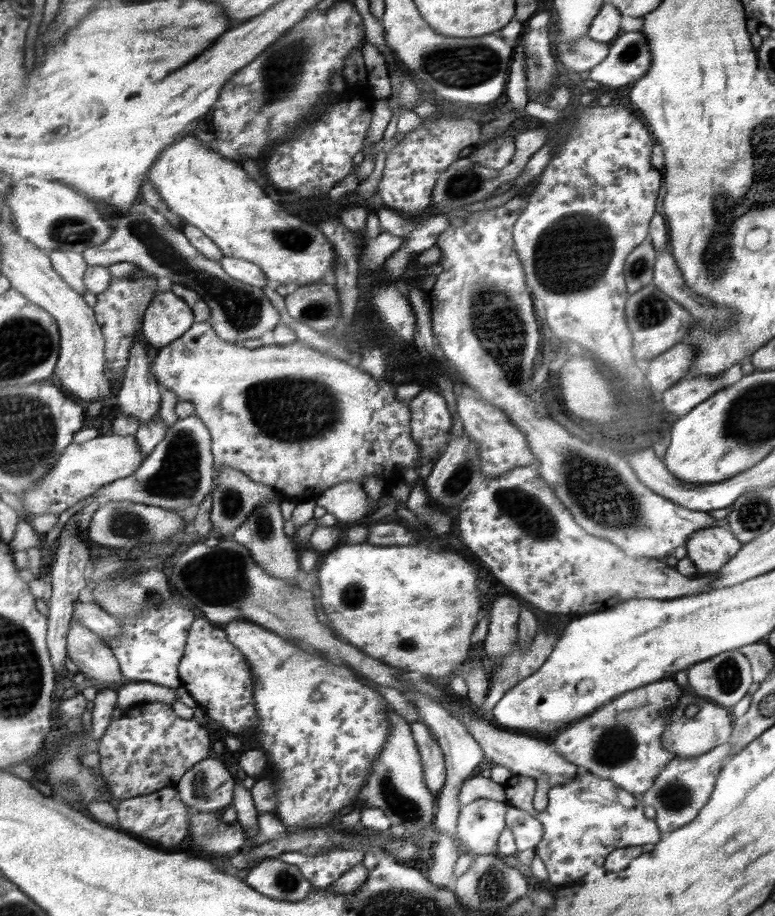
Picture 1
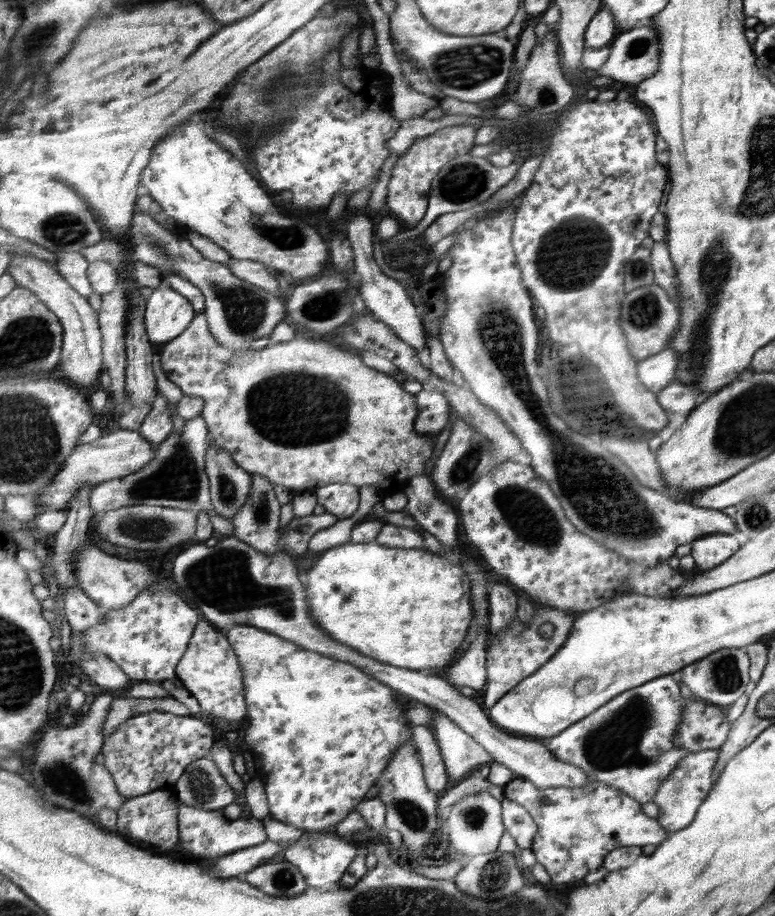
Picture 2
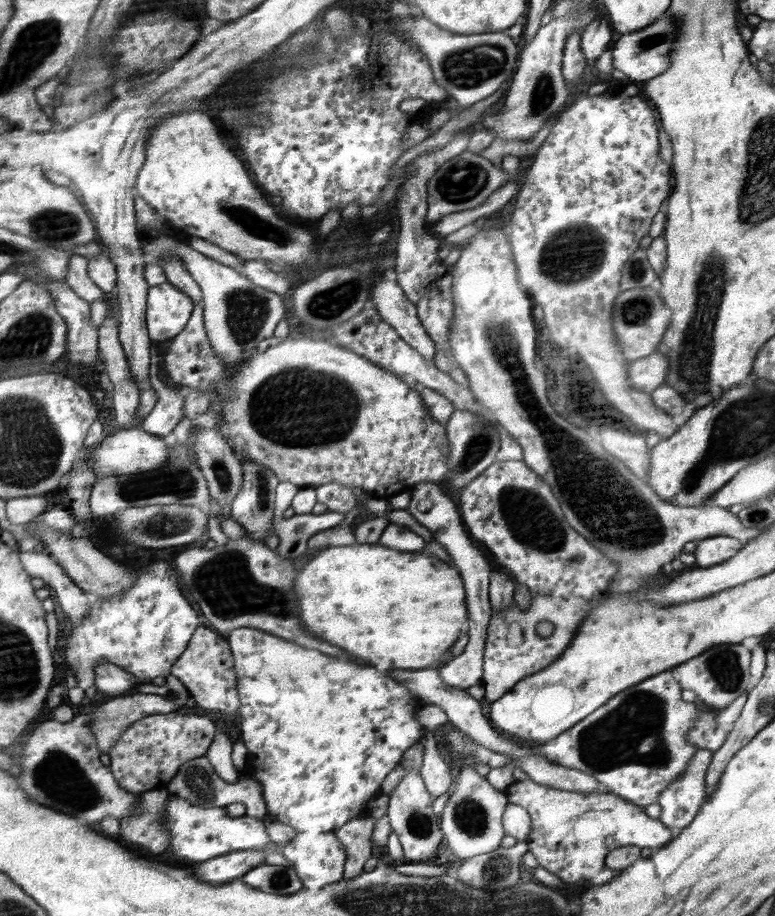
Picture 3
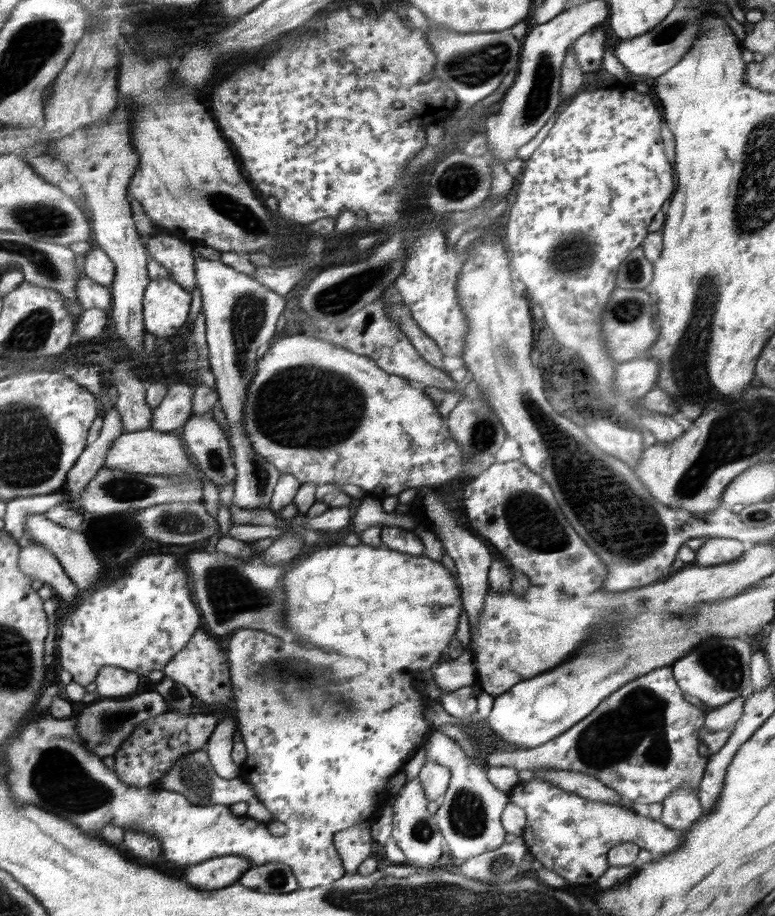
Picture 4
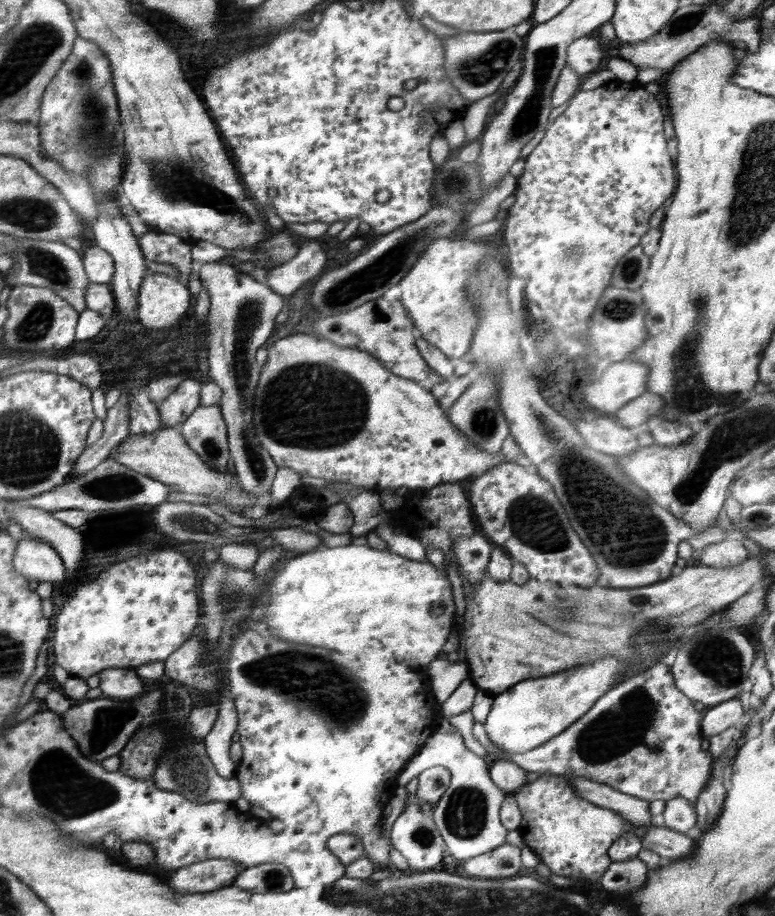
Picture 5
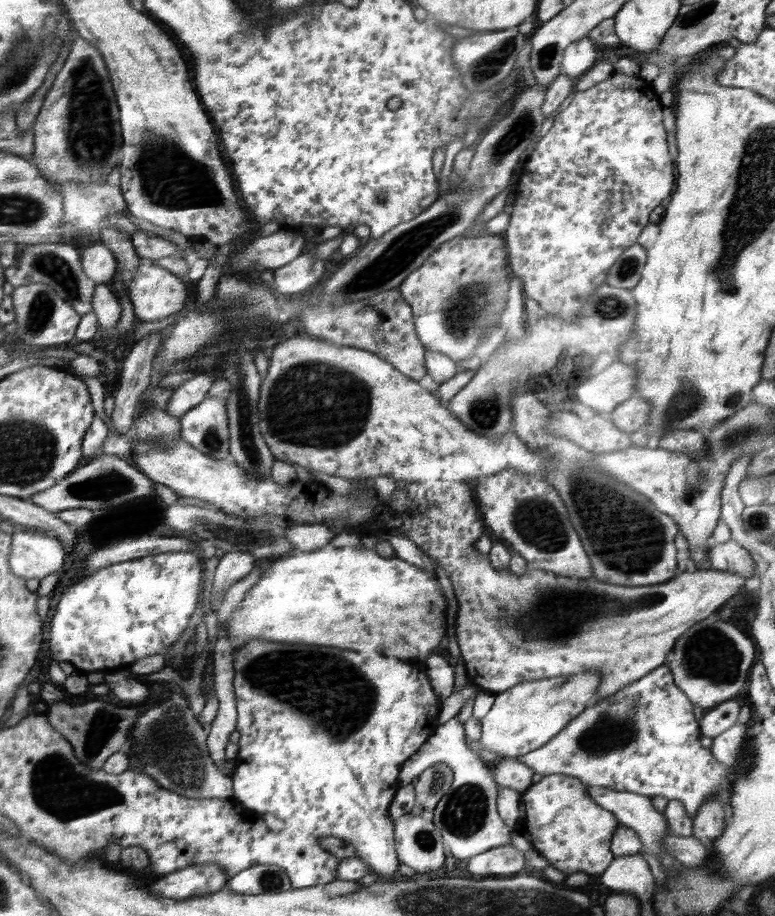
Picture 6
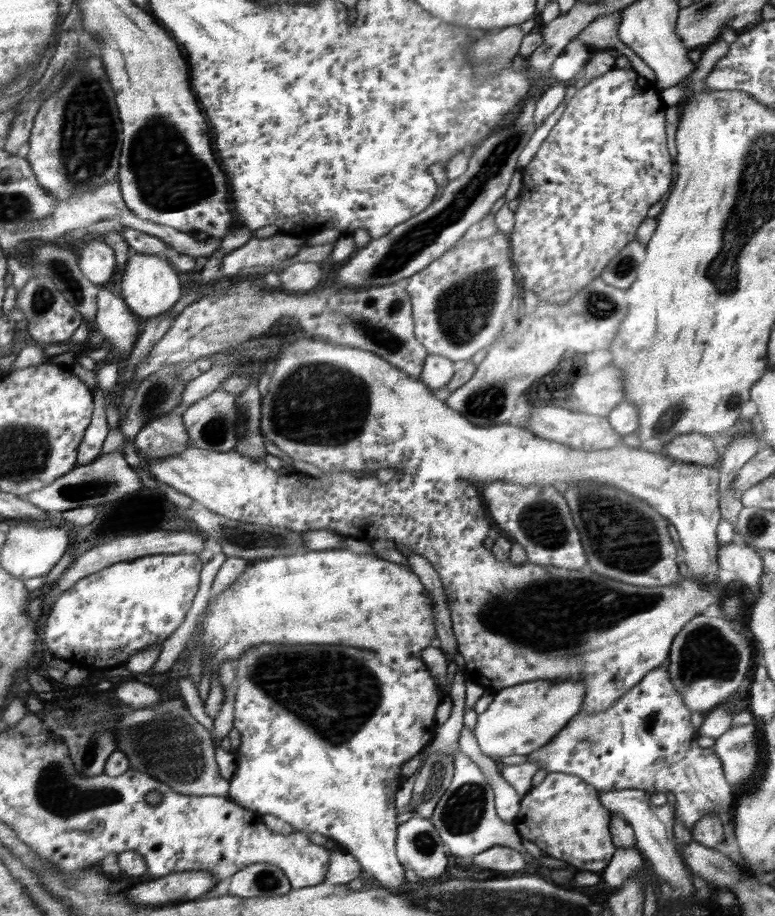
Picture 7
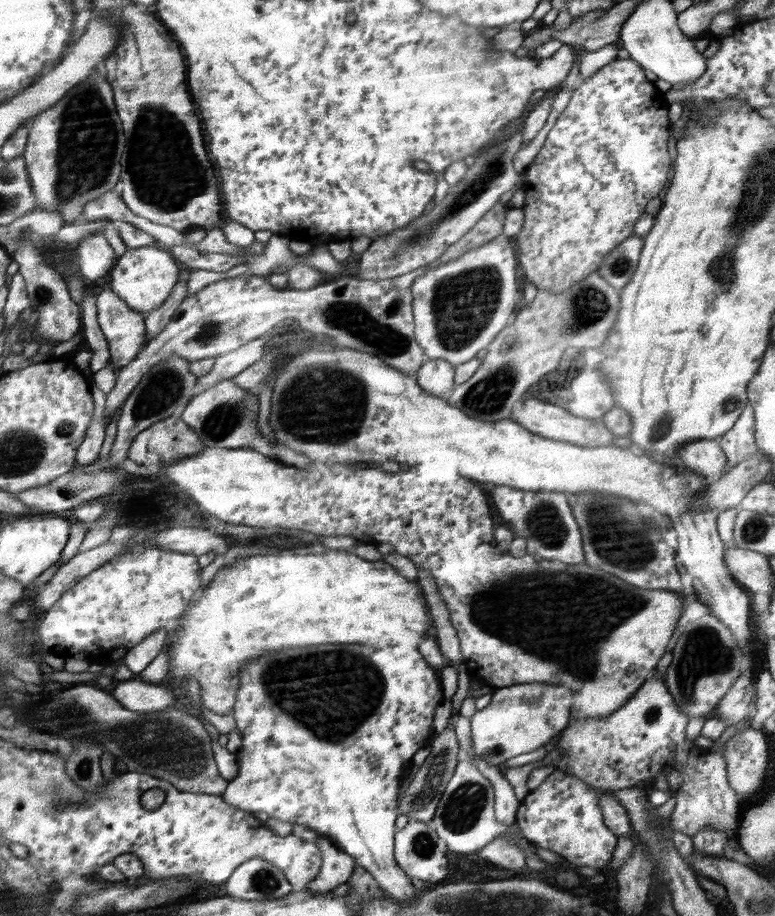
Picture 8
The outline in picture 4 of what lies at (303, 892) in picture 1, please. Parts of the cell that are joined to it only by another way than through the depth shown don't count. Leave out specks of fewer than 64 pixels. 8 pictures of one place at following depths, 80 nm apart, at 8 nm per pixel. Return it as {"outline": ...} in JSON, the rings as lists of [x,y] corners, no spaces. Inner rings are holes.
{"outline":[[[274,861],[262,866],[252,866],[239,878],[242,886],[266,893],[292,892],[299,888],[295,874],[288,864]]]}

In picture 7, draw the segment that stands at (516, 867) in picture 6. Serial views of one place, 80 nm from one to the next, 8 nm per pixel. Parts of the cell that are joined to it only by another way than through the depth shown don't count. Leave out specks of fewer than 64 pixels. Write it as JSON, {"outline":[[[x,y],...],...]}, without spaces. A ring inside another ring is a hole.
{"outline":[[[492,845],[490,848],[474,855],[474,866],[482,870],[498,870],[498,872],[524,871],[526,860],[521,852],[508,848],[507,845]]]}

